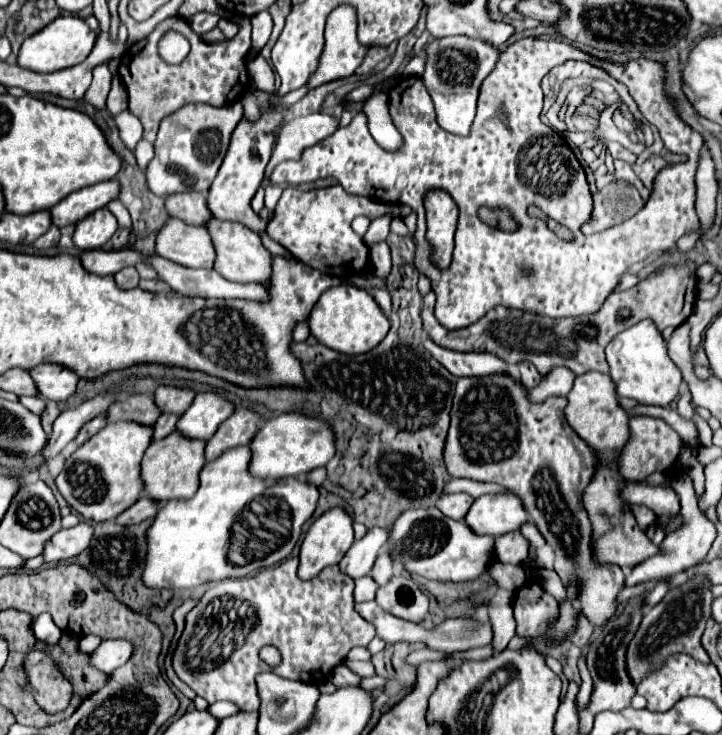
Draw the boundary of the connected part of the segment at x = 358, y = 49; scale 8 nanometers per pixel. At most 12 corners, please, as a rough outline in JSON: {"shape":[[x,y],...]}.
{"shape":[[349,4],[327,16],[325,52],[309,88],[349,78],[369,48]]}

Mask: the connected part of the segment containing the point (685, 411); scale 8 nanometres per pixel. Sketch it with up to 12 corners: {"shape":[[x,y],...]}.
{"shape":[[681,390],[677,410],[683,418],[693,416],[691,392]]}

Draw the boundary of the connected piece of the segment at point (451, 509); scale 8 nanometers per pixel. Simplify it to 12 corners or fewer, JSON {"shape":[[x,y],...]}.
{"shape":[[443,494],[437,508],[453,520],[463,520],[473,498]]}

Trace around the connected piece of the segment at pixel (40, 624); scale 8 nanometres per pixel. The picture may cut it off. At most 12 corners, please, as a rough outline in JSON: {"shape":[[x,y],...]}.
{"shape":[[39,614],[33,630],[47,644],[57,644],[61,630],[49,614]]}

